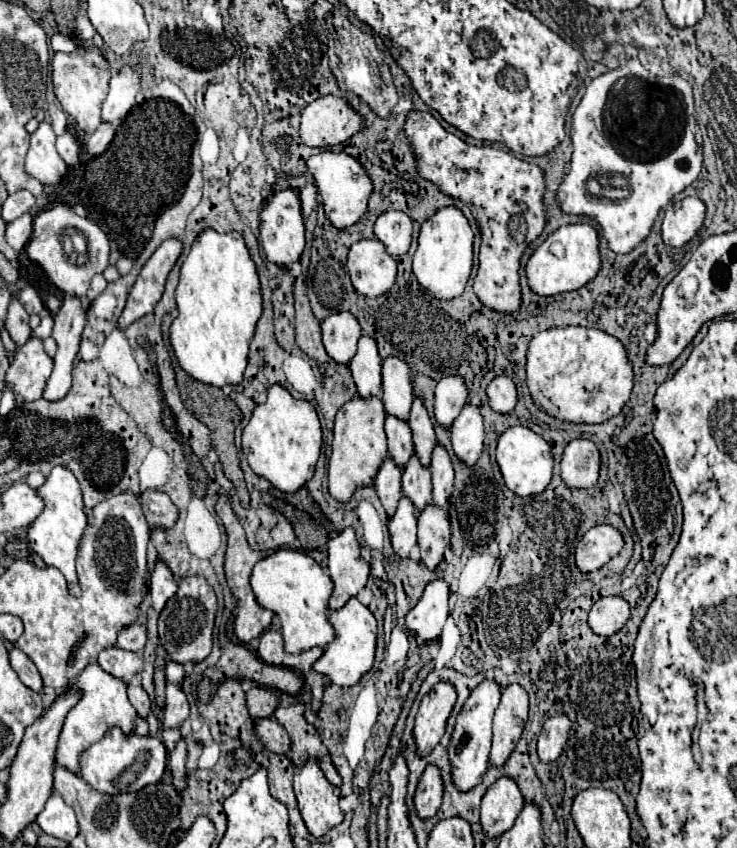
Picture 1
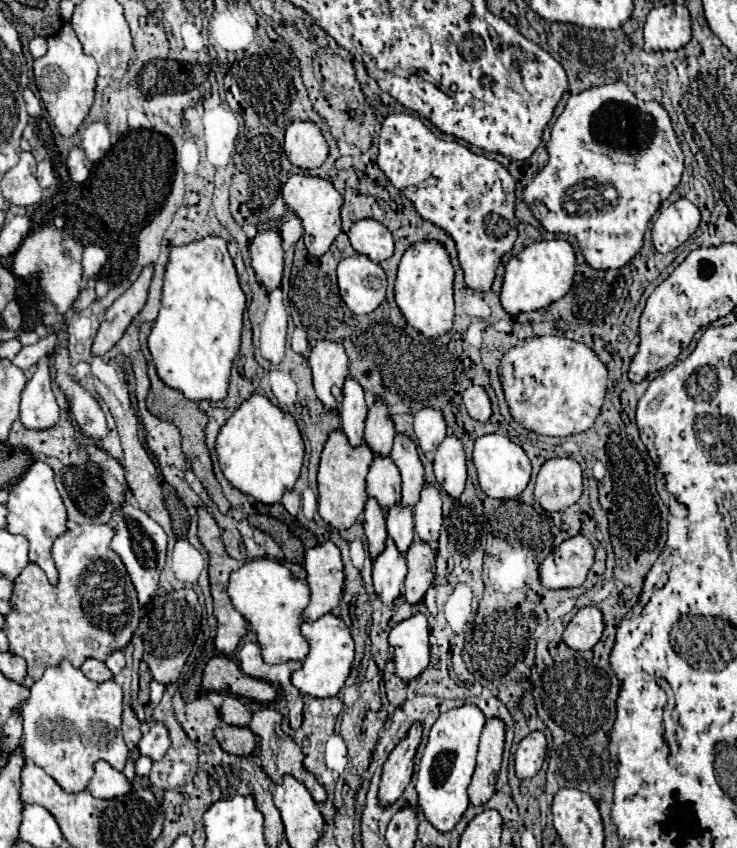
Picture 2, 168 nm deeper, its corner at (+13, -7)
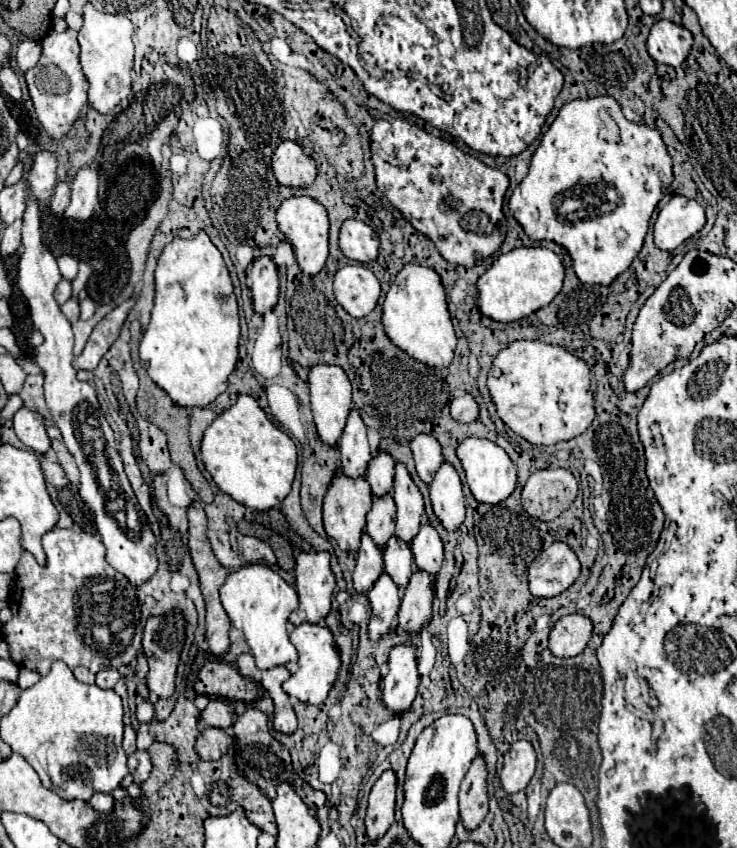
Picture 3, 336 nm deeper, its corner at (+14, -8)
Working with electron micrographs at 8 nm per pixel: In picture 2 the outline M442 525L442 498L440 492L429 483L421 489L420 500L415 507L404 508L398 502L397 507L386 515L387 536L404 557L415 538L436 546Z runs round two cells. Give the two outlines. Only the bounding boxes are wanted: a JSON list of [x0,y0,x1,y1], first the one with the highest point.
[[412,483,443,546],[386,502,415,557]]

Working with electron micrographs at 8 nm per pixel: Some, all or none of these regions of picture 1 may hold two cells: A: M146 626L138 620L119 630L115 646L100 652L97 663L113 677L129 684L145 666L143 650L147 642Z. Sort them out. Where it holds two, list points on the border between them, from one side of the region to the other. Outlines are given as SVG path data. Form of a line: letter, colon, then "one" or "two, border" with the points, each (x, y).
A: two, border (115, 646), (126, 650), (135, 650), (142, 654)

